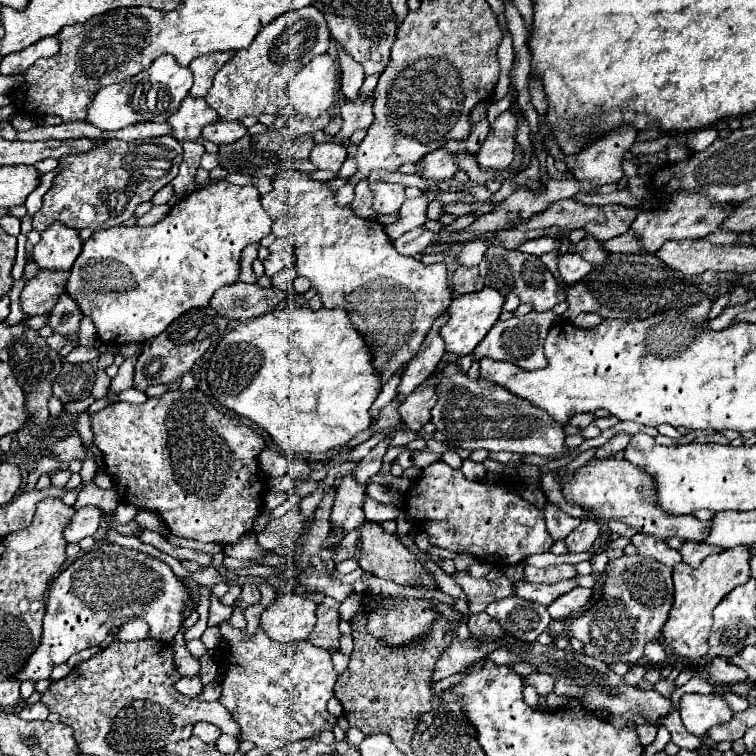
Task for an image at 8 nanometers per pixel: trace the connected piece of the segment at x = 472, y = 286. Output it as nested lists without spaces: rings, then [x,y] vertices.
[[[458,268],[452,276],[452,288],[456,294],[470,294],[484,288],[478,268]]]

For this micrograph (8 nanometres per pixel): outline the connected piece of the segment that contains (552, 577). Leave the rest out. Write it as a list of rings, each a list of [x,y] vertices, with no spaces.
[[[560,564],[560,566],[548,566],[548,568],[534,568],[534,566],[526,566],[524,568],[526,580],[528,582],[544,582],[544,584],[554,584],[560,582],[564,578],[574,578],[576,570],[570,564]]]

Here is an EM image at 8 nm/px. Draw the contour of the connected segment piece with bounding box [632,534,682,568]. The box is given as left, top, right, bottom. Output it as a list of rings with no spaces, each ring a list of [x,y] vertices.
[[[636,534],[632,538],[632,544],[636,546],[638,554],[640,556],[648,556],[648,558],[654,558],[666,566],[676,566],[682,562],[682,556],[678,550],[672,550],[664,540],[660,538],[654,538],[654,536],[646,536],[646,534]]]

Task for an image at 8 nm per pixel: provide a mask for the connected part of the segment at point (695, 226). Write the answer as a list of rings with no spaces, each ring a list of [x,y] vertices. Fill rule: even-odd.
[[[676,192],[668,198],[668,206],[664,210],[646,210],[640,212],[638,218],[632,224],[632,230],[636,238],[642,242],[642,248],[648,254],[654,254],[660,244],[668,240],[700,240],[706,234],[714,232],[720,228],[724,218],[728,218],[734,212],[732,204],[708,204],[708,198],[704,194],[686,194],[686,192]]]

